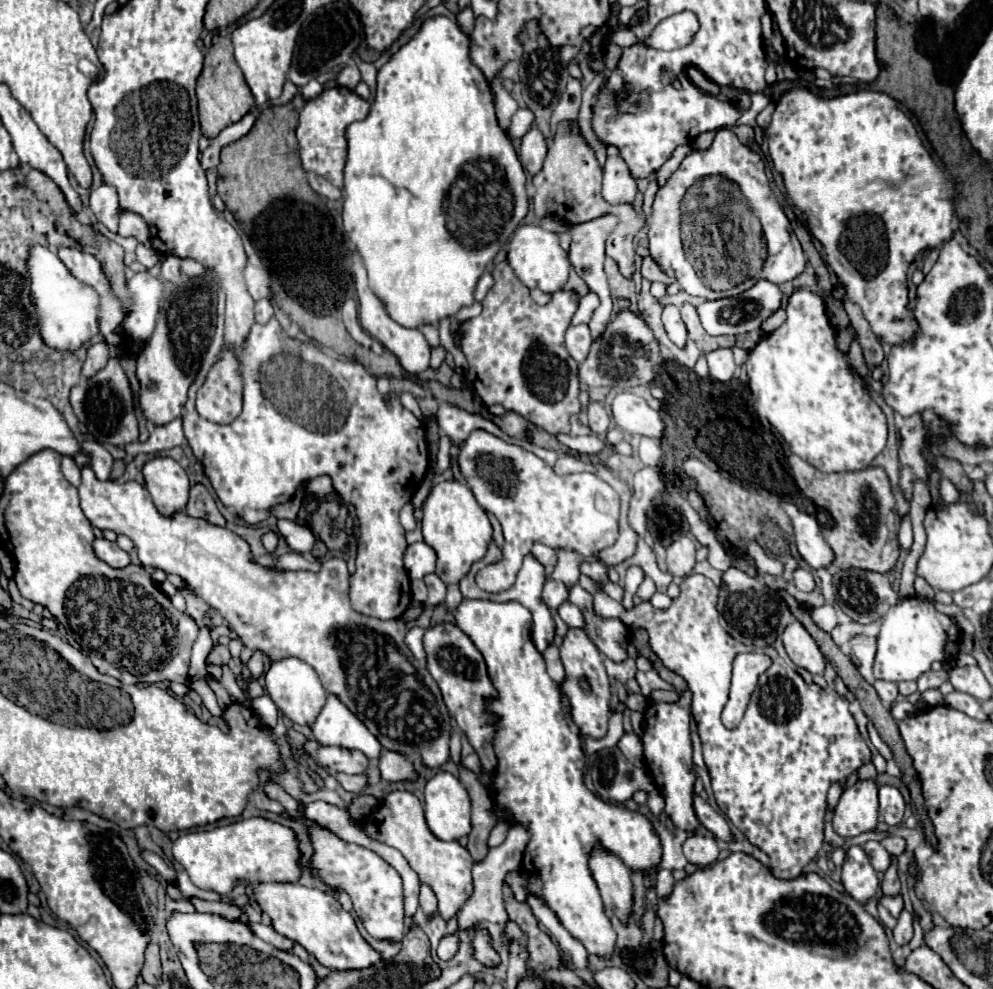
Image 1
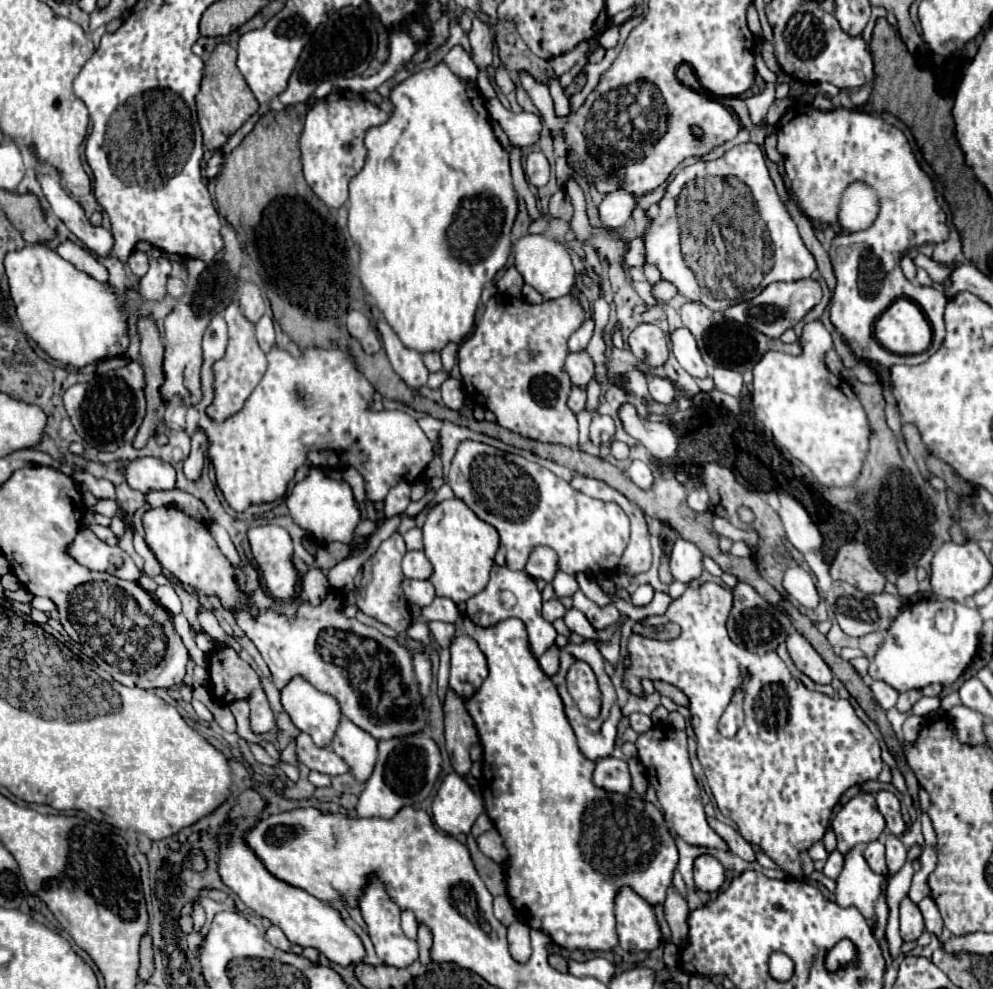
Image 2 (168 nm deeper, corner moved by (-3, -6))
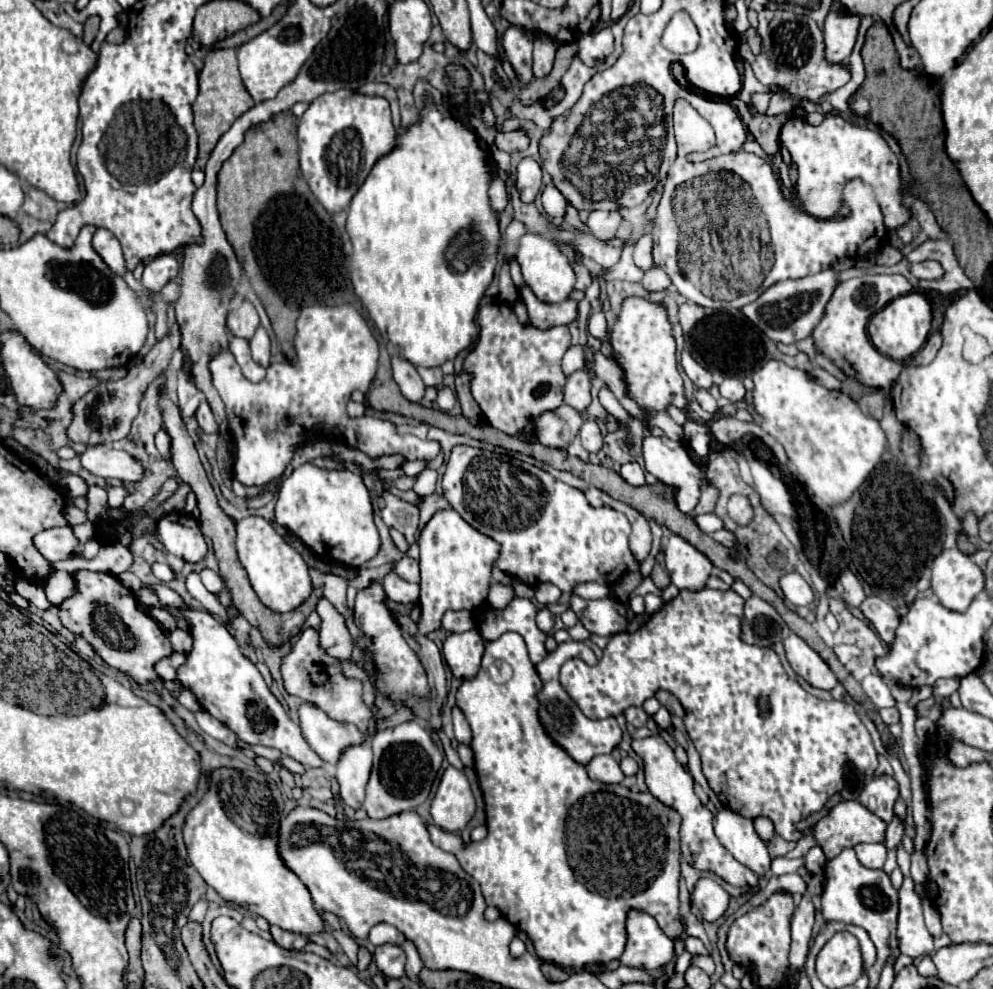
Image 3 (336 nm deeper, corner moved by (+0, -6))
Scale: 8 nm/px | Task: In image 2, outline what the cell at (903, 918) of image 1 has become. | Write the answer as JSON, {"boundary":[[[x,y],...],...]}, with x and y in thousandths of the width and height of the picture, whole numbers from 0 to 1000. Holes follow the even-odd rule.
{"boundary":[[[911,908],[907,912],[907,948],[911,952],[921,952],[930,942],[930,926],[925,918]]]}

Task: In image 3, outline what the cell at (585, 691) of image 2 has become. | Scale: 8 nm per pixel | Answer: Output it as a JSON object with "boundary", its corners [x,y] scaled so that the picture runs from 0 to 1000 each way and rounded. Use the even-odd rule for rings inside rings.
{"boundary":[[[715,595],[705,597],[705,599],[685,597],[685,601],[683,601],[679,607],[671,609],[661,621],[657,621],[657,625],[655,625],[645,637],[640,637],[638,641],[632,641],[632,639],[628,639],[628,641],[618,641],[618,643],[614,645],[614,649],[610,651],[608,661],[606,661],[607,664],[604,665],[604,669],[602,669],[600,673],[592,673],[590,669],[586,669],[586,667],[582,667],[582,665],[572,667],[572,669],[566,673],[566,677],[564,677],[564,692],[568,694],[568,698],[572,700],[572,704],[584,714],[586,722],[592,724],[592,726],[598,726],[598,728],[600,728],[600,726],[622,724],[622,722],[626,722],[632,714],[647,714],[647,710],[649,710],[651,706],[657,706],[657,704],[661,702],[663,696],[665,696],[665,698],[673,698],[675,702],[679,702],[679,704],[685,708],[685,712],[687,712],[689,718],[691,718],[691,724],[689,724],[691,740],[693,740],[695,748],[699,750],[701,758],[703,758],[705,764],[707,764],[707,779],[709,779],[709,785],[711,785],[715,797],[719,799],[719,803],[723,805],[723,809],[725,809],[731,817],[735,817],[735,819],[739,819],[739,821],[743,821],[743,823],[747,823],[747,825],[751,825],[751,827],[755,827],[755,829],[759,829],[759,827],[763,827],[763,825],[771,825],[771,827],[775,827],[775,829],[779,831],[781,843],[785,843],[790,849],[804,849],[808,843],[800,837],[800,833],[802,833],[804,829],[816,825],[818,821],[824,821],[824,819],[832,813],[832,809],[834,809],[838,803],[842,803],[842,801],[848,799],[848,795],[850,795],[850,787],[848,787],[850,770],[858,770],[858,772],[862,772],[862,777],[864,777],[870,785],[874,785],[874,783],[878,785],[880,779],[884,777],[882,758],[880,758],[880,752],[878,752],[878,746],[876,746],[872,734],[866,730],[862,718],[860,718],[856,712],[852,712],[852,710],[842,710],[842,708],[830,710],[830,708],[824,708],[822,704],[814,702],[802,688],[794,686],[794,681],[790,679],[790,675],[788,675],[788,671],[785,671],[785,665],[781,663],[781,659],[779,659],[777,655],[757,653],[757,651],[751,651],[751,649],[745,645],[745,629],[747,629],[747,627],[749,627],[749,605],[743,603],[743,601],[739,601],[739,597],[731,597],[731,599],[715,597]]]}

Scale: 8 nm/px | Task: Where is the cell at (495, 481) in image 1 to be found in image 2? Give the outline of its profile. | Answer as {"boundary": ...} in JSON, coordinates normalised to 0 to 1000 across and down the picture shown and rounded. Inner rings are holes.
{"boundary":[[[484,447],[462,449],[450,489],[484,526],[501,534],[515,576],[527,576],[533,558],[547,550],[563,560],[563,574],[575,582],[579,578],[589,578],[595,584],[615,582],[633,548],[633,524],[623,510],[577,495],[555,475]]]}

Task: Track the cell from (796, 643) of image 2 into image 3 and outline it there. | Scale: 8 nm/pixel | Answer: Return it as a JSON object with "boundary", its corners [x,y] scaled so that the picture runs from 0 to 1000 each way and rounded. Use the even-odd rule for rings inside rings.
{"boundary":[[[796,641],[790,647],[790,655],[792,655],[792,665],[798,677],[804,684],[808,684],[814,692],[818,692],[820,696],[828,696],[828,698],[838,698],[844,692],[834,671],[806,643]]]}

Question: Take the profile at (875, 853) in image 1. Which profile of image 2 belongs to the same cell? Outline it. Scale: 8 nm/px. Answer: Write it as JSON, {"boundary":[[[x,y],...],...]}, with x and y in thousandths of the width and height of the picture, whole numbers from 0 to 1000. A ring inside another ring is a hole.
{"boundary":[[[875,851],[871,857],[871,870],[875,874],[875,878],[883,884],[893,884],[893,876],[891,876],[891,855],[887,851]]]}

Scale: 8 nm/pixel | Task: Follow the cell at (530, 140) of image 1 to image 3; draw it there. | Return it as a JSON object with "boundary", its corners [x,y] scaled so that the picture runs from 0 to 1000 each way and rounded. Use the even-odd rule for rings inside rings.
{"boundary":[[[526,160],[520,174],[520,192],[524,202],[534,206],[540,202],[546,188],[546,170],[538,160]]]}

